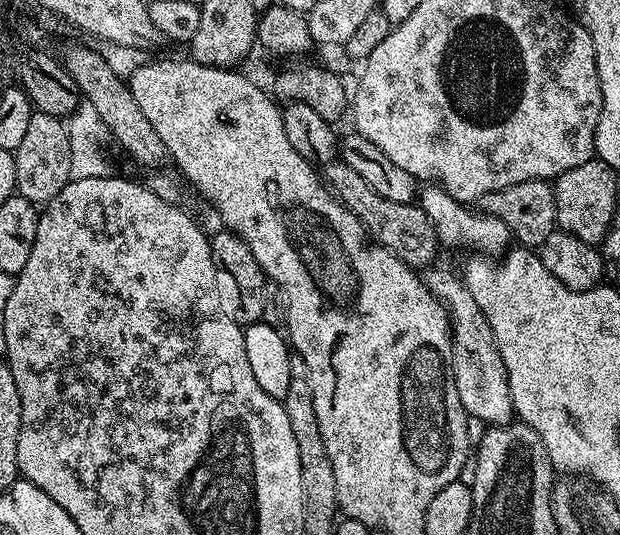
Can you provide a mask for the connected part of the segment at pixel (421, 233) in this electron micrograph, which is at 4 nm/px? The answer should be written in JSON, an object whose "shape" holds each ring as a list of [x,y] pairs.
{"shape":[[[341,159],[325,162],[321,166],[320,173],[330,192],[341,201],[345,209],[356,215],[356,219],[360,219],[366,232],[377,244],[391,249],[405,265],[411,267],[419,267],[418,265],[426,267],[433,262],[430,260],[433,259],[434,251],[439,244],[438,234],[434,232],[434,225],[428,219],[428,215],[424,215],[421,204],[405,205],[384,199],[383,195],[378,195],[352,167]]]}

